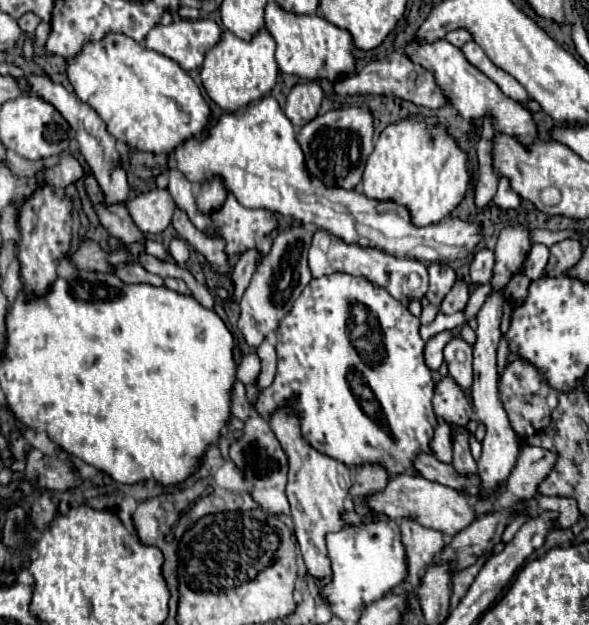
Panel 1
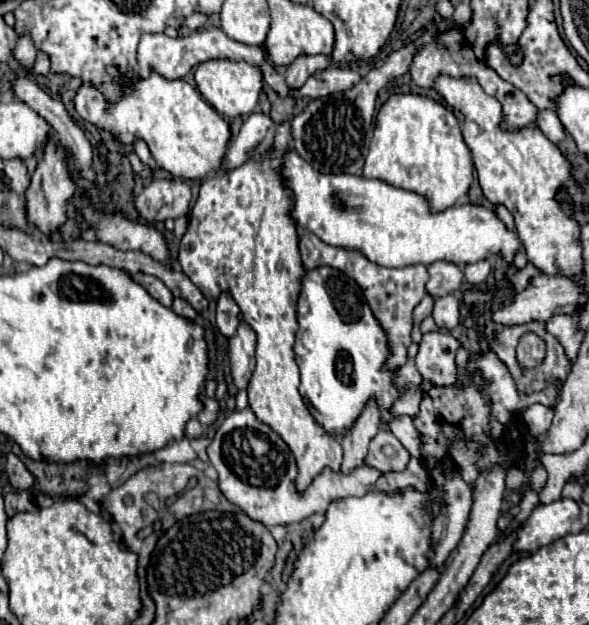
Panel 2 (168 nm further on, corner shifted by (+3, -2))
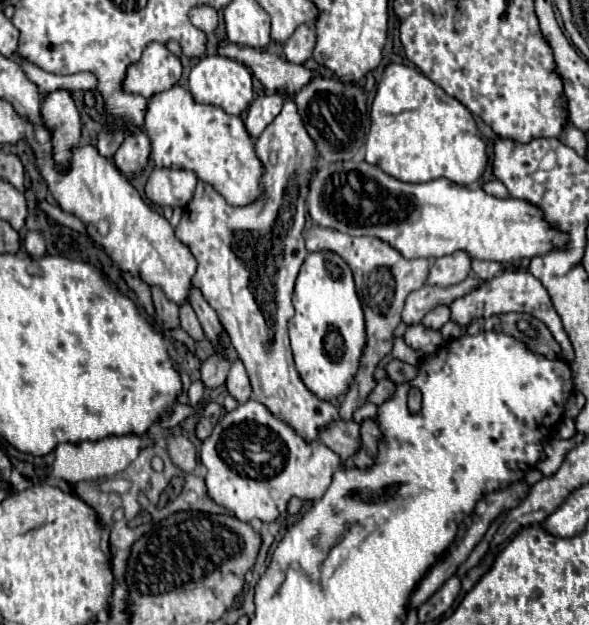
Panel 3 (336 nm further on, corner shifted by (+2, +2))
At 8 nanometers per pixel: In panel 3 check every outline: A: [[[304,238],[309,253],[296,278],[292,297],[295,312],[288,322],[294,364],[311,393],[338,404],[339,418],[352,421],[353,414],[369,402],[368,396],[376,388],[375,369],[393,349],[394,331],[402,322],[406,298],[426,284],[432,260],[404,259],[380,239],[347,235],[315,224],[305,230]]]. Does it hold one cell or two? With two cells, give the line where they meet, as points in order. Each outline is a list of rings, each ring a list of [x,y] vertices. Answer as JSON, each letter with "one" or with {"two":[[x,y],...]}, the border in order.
{"A":{"two":[[309,252],[332,250],[347,264],[364,315],[366,338],[359,366],[338,403]]}}

